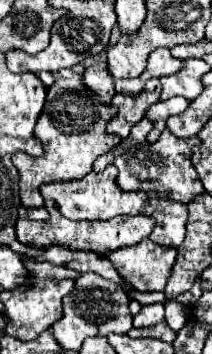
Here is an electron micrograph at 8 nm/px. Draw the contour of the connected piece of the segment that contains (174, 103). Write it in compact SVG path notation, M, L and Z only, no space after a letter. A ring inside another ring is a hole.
M173 97L169 101L159 101L155 105L151 105L147 111L145 111L145 117L153 123L153 129L149 131L147 135L147 141L157 141L161 131L165 129L165 121L171 117L171 115L177 115L177 113L183 113L187 109L189 101L183 99L183 97Z

